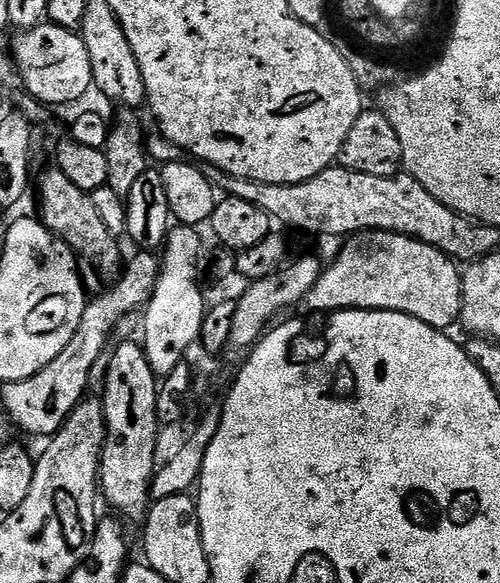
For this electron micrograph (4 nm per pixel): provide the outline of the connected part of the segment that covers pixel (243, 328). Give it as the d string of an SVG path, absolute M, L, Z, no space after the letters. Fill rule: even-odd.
M300 256L296 261L294 260L285 263L284 267L266 278L251 281L245 287L248 289L241 296L238 296L236 309L234 310L234 318L230 326L230 338L228 339L229 349L251 349L259 341L260 337L264 335L269 325L277 319L275 316L283 308L288 308L298 303L299 300L301 303L307 297L309 290L318 282L322 271L322 264L319 264L312 256Z

